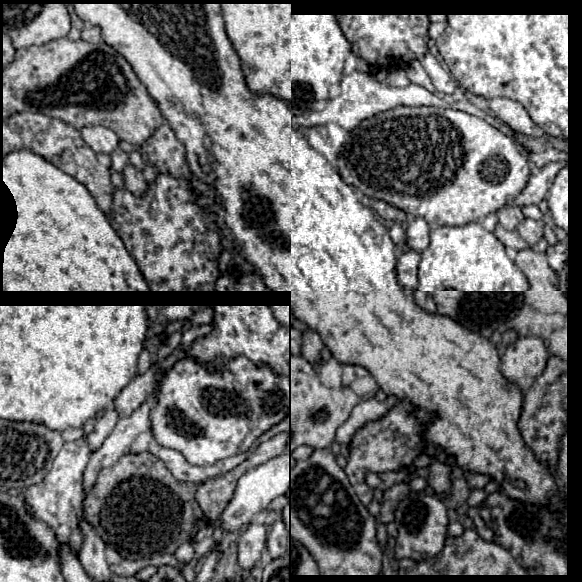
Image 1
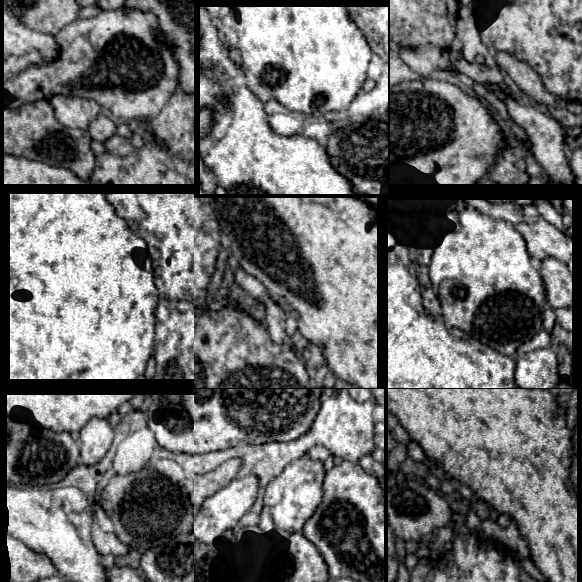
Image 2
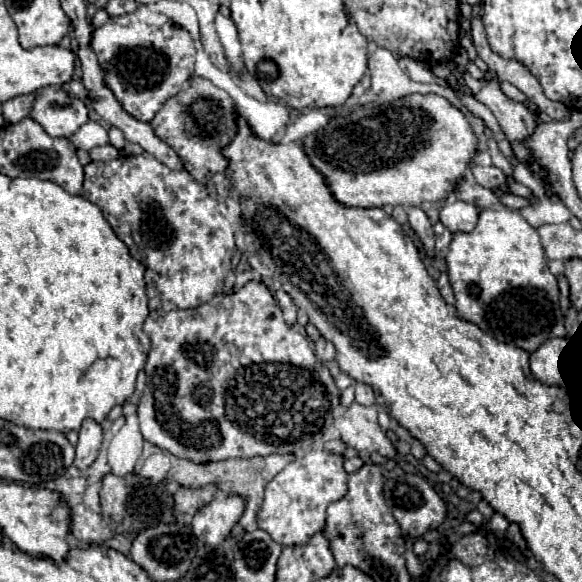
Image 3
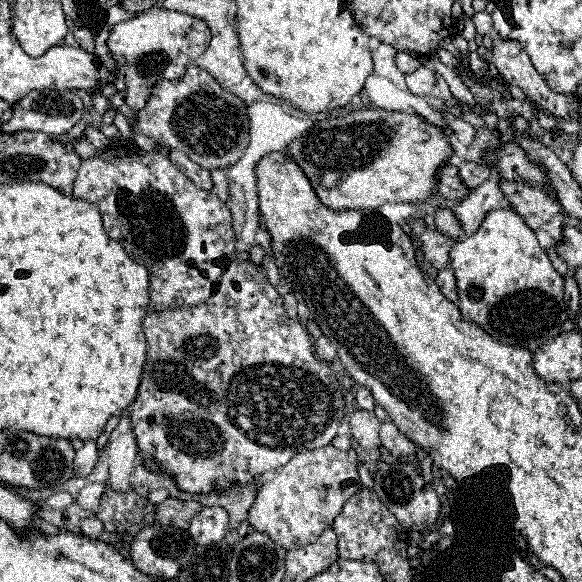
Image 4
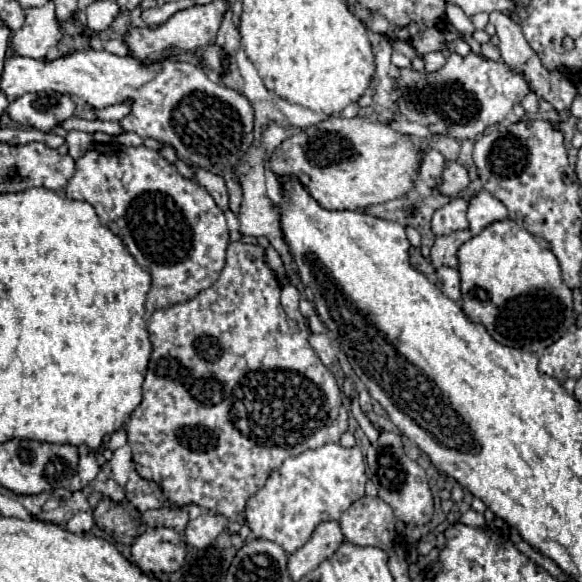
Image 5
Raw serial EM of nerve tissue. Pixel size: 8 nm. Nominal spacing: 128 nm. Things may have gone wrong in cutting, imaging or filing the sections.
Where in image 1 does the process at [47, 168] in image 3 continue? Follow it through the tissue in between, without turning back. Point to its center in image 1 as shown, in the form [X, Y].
[55, 141]

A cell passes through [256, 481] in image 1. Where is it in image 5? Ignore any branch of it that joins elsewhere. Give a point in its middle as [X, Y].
[200, 533]

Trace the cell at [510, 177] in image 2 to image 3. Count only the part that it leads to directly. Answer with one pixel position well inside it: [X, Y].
[491, 178]

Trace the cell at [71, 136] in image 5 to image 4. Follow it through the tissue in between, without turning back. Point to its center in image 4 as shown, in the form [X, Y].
[85, 150]

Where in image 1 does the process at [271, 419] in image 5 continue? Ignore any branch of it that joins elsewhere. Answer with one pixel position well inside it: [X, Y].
[207, 414]

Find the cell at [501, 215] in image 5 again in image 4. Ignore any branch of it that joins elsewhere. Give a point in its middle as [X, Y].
[471, 212]

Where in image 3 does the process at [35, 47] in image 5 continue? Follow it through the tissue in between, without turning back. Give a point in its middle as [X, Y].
[33, 5]

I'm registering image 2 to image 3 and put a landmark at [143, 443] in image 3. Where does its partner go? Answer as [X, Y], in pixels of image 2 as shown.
[150, 449]

